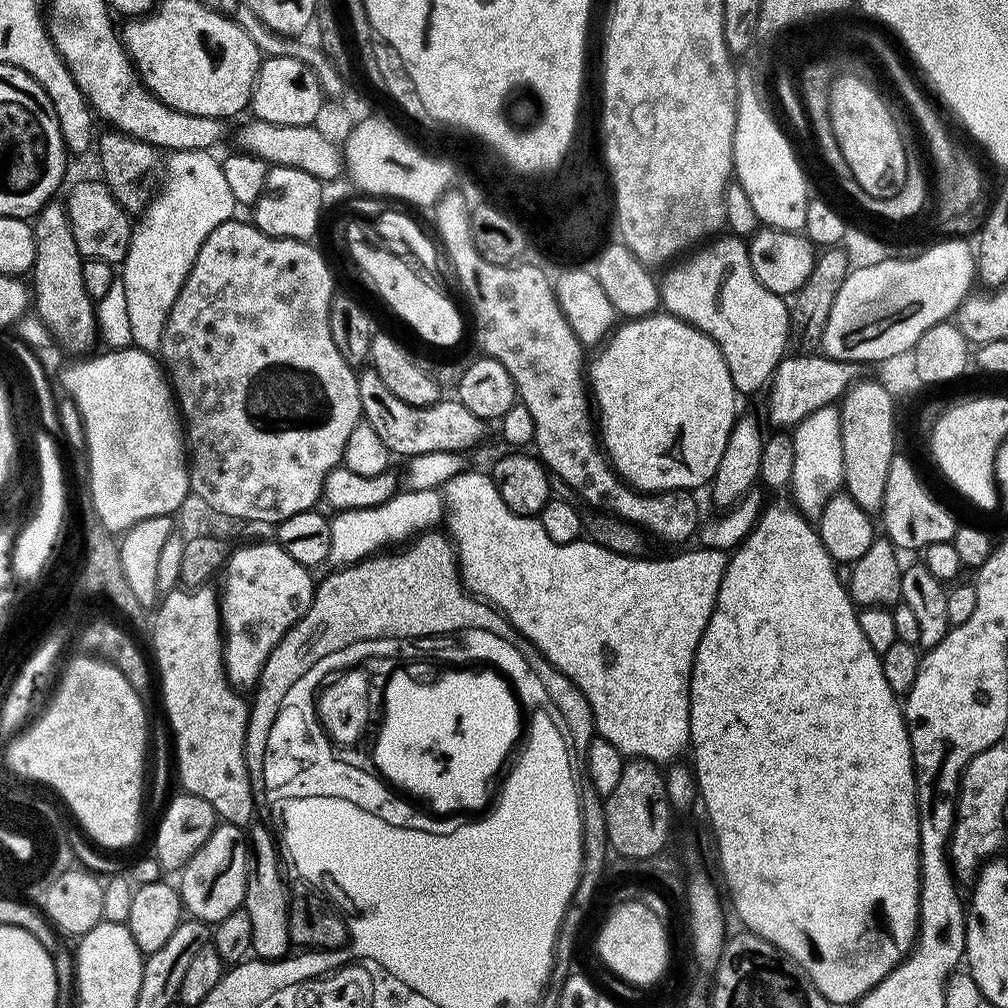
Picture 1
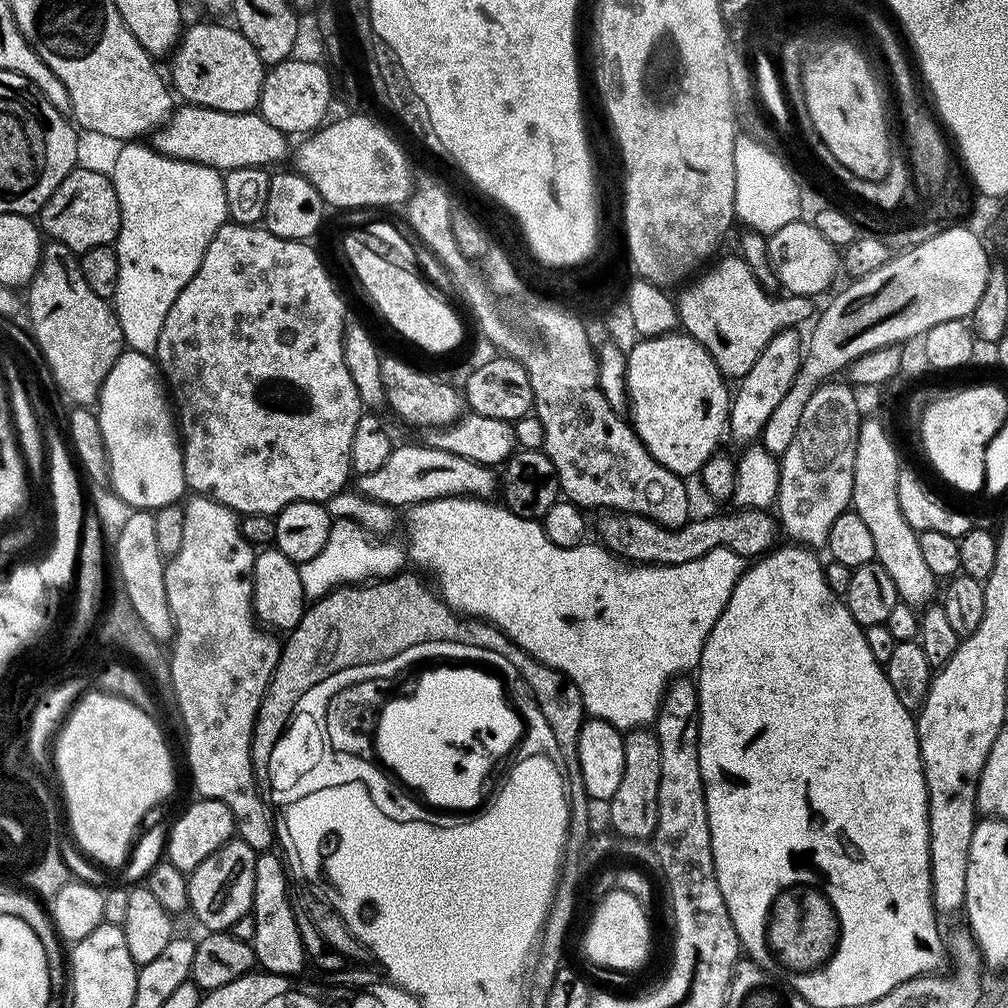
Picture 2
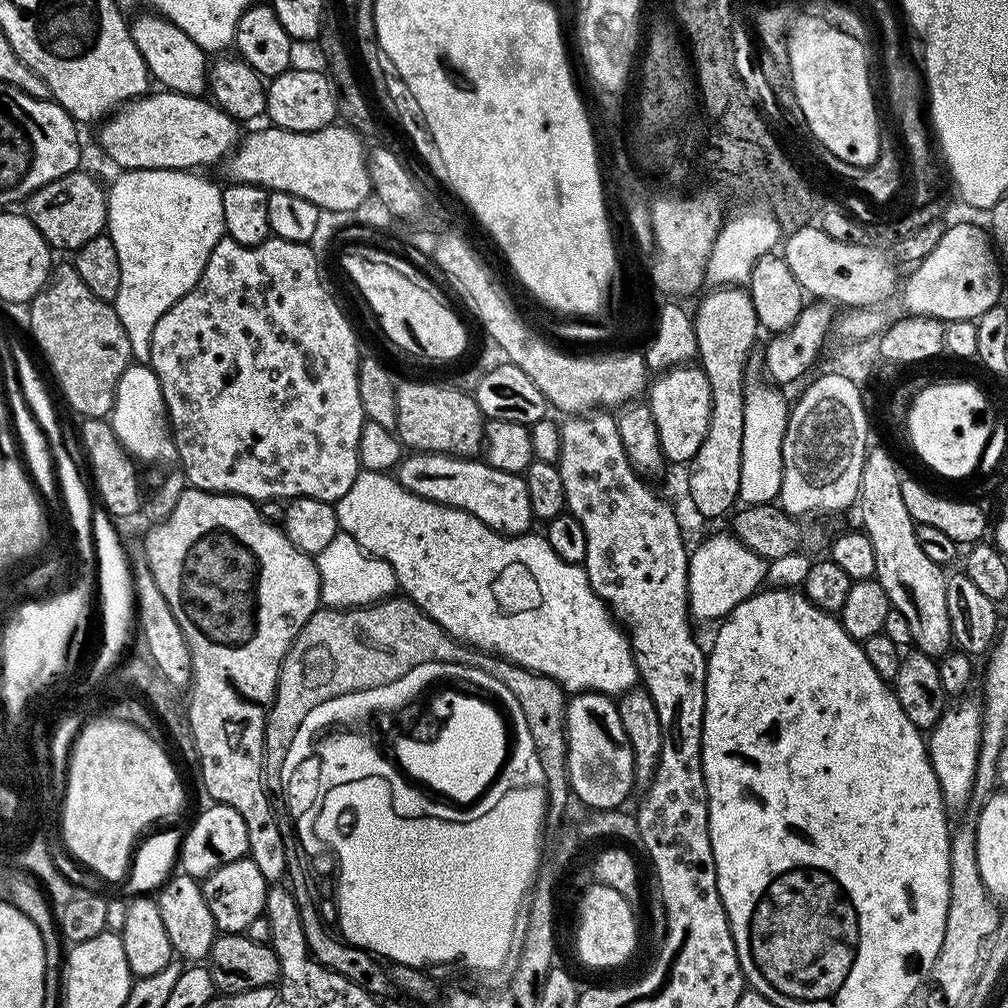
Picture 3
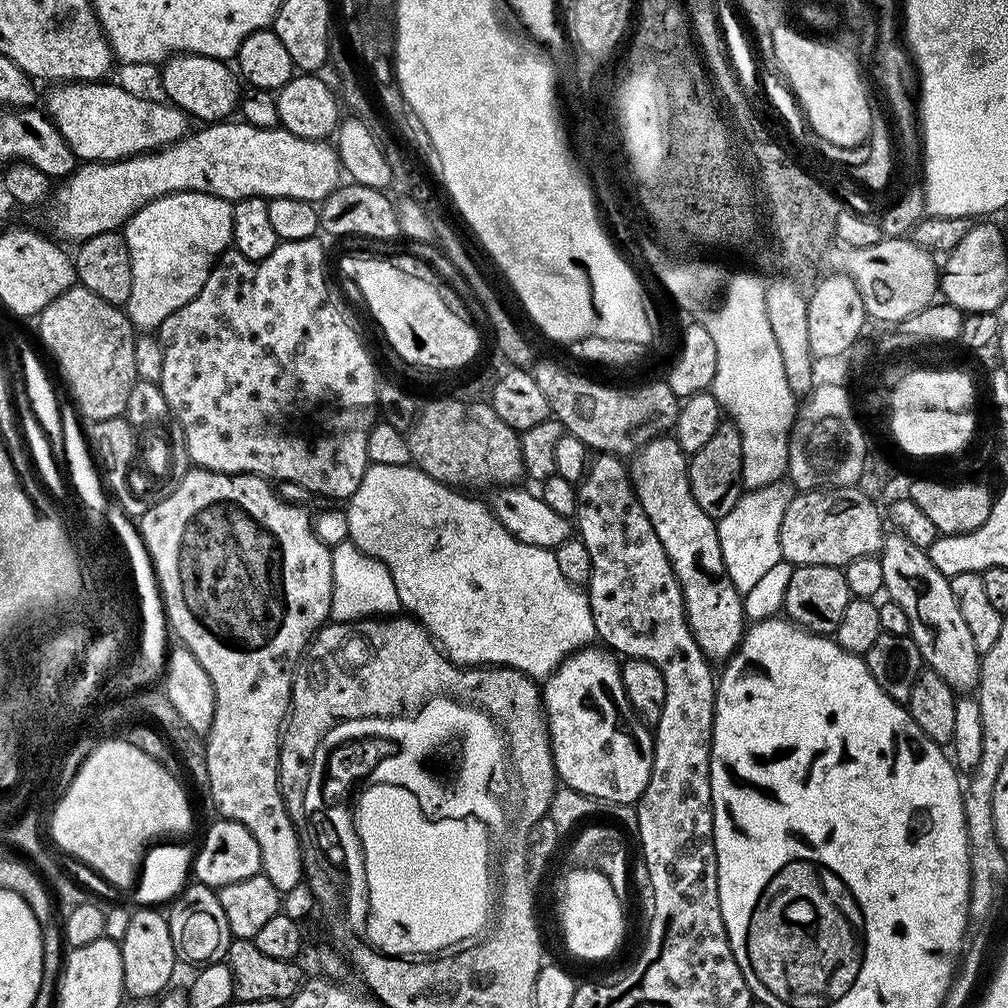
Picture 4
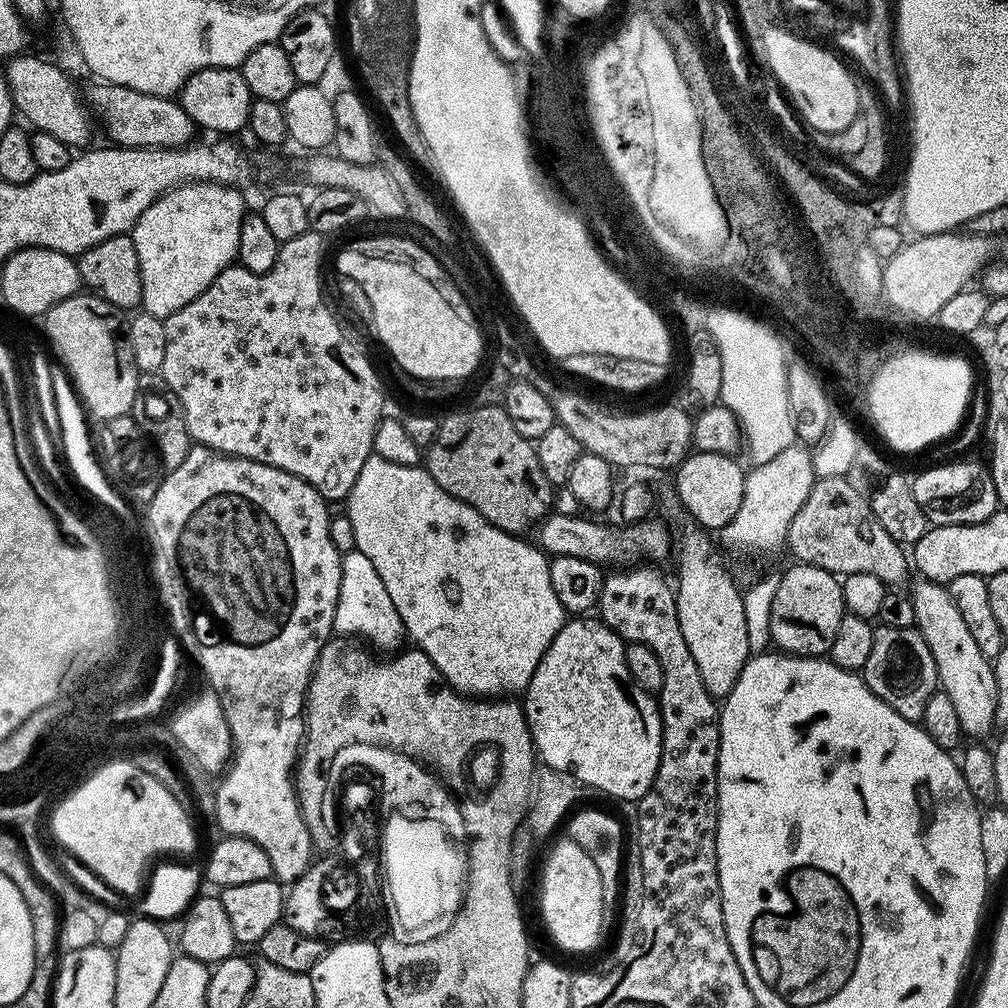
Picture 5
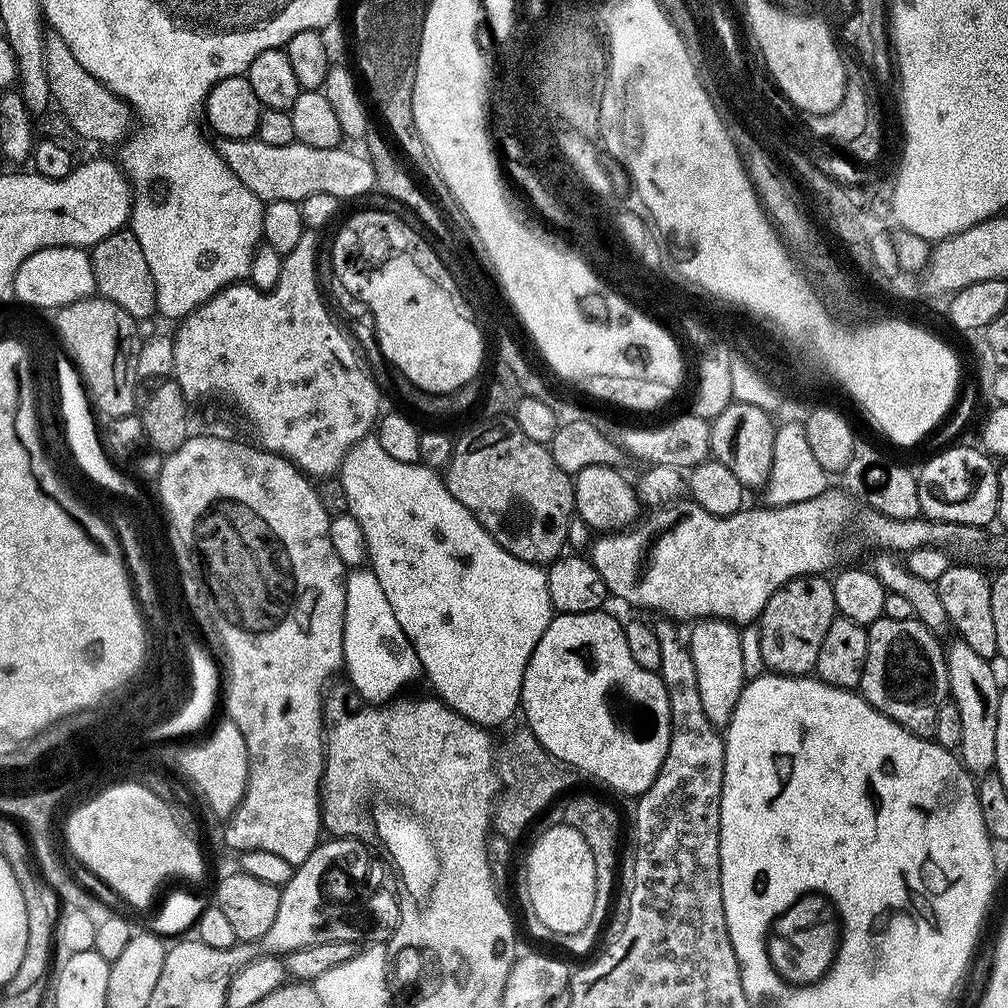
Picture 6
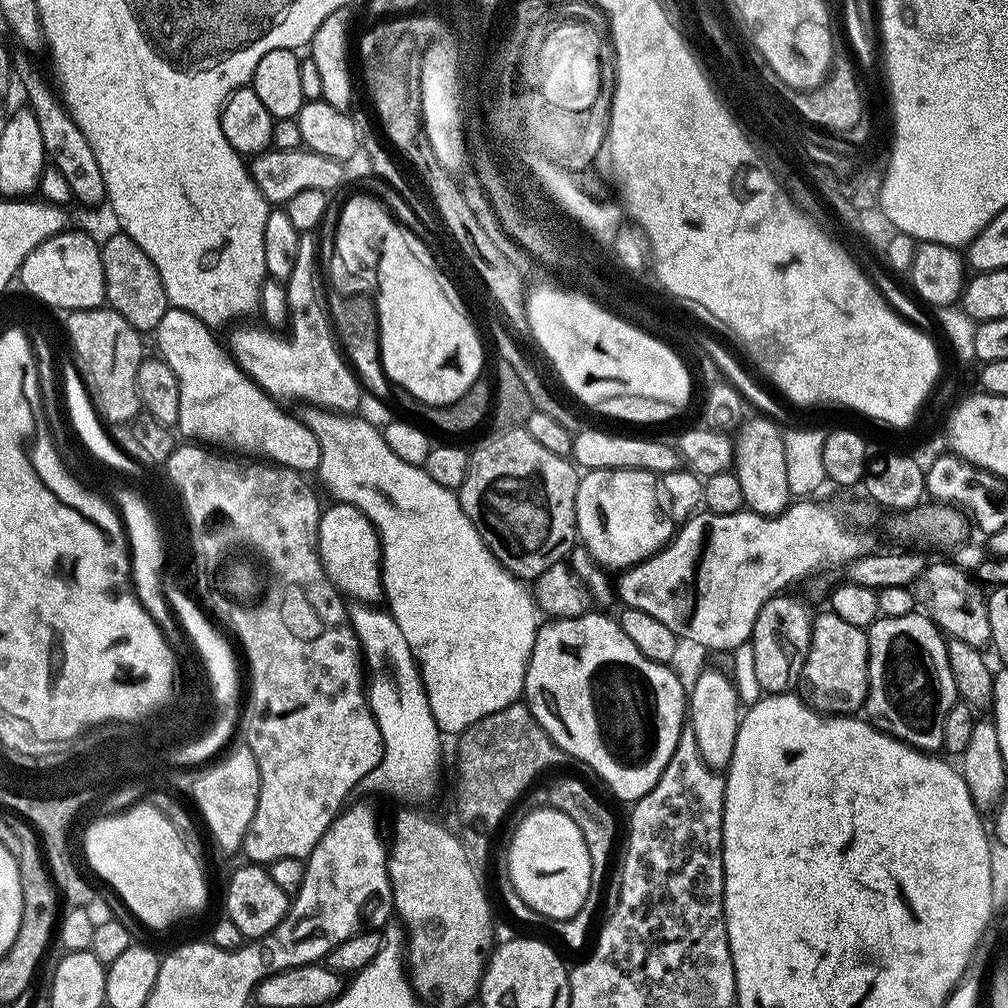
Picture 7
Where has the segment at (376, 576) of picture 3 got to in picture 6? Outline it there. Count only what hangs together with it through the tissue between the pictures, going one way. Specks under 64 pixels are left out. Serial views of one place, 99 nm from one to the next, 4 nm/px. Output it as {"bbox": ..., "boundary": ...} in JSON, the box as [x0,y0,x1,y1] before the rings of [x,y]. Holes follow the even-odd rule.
{"bbox":[343,566,423,706],"boundary":[[[368,566],[357,567],[349,571],[346,576],[343,667],[346,672],[348,668],[348,676],[353,688],[365,698],[363,700],[365,703],[372,706],[385,704],[395,699],[401,693],[400,690],[423,675],[423,668],[418,662],[418,654],[413,650],[411,642],[404,637],[402,626],[398,626],[394,618],[394,610],[390,610],[390,602],[386,602],[386,594],[382,594],[382,586],[378,586],[378,578]]]}

